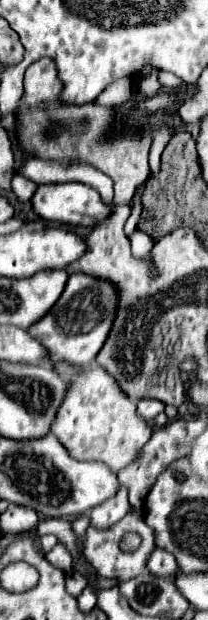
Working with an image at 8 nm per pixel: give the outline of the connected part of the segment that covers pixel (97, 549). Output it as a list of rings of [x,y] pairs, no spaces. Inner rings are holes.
[[[127,513],[123,517],[121,523],[113,525],[111,529],[105,529],[105,531],[97,531],[95,527],[89,527],[87,529],[87,539],[85,539],[85,557],[91,561],[91,565],[95,567],[97,575],[101,577],[107,577],[107,579],[115,579],[117,583],[123,583],[129,579],[137,577],[142,571],[145,571],[145,565],[147,565],[147,555],[151,555],[151,551],[155,549],[155,533],[151,531],[151,527],[147,527],[147,523],[143,523],[143,517],[137,515],[137,513]],[[129,531],[135,531],[143,537],[141,541],[141,547],[133,553],[123,553],[119,549],[119,541],[125,533]]]

